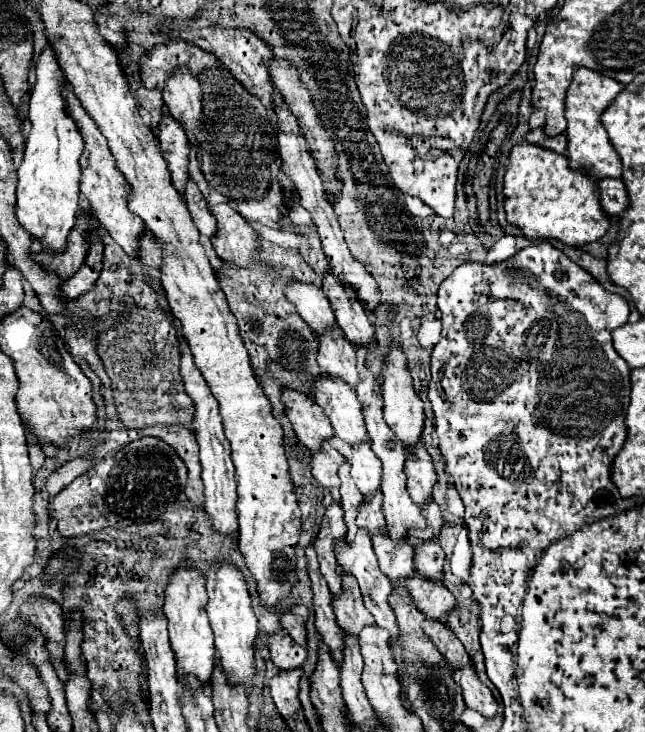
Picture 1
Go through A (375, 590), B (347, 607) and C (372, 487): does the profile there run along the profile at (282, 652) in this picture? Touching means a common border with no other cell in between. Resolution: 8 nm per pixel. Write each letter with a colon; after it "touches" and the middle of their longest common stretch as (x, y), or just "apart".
A: apart
B: apart
C: apart

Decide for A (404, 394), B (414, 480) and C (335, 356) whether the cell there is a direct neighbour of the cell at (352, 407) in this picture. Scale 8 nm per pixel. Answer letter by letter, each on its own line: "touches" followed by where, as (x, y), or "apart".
A: apart
B: apart
C: touches (341, 380)

